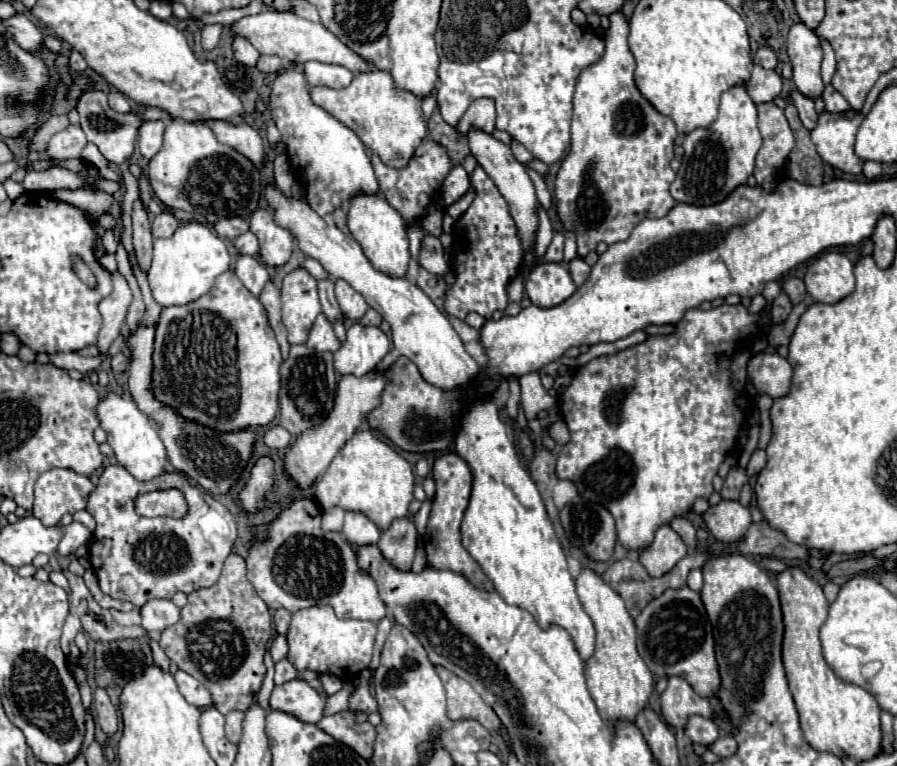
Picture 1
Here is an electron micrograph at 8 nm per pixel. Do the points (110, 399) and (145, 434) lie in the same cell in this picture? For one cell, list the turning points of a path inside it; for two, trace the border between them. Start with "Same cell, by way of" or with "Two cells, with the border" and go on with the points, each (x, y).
Same cell, by way of (135, 418)

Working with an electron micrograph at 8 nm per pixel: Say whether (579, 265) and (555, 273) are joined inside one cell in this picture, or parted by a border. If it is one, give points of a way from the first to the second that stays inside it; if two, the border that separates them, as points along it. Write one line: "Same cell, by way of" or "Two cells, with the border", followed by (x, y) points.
Two cells, with the border (565, 264), (567, 270), (569, 271), (569, 274), (571, 275), (571, 278), (573, 279), (573, 282), (575, 283), (575, 286), (578, 289)

